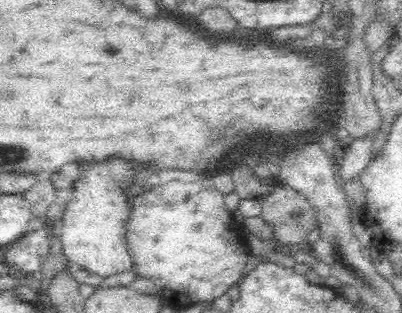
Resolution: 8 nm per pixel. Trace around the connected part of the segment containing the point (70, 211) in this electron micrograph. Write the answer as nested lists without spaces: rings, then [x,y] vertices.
[[[110,161],[106,165],[79,165],[83,179],[76,179],[72,199],[67,201],[66,211],[63,215],[63,227],[59,239],[61,240],[64,255],[70,263],[80,265],[80,268],[98,275],[107,277],[123,274],[126,272],[136,273],[131,255],[127,252],[126,240],[124,239],[123,222],[128,215],[128,197],[120,194],[118,185],[121,181],[128,181],[130,175],[134,175],[134,167],[122,163],[122,161]]]

